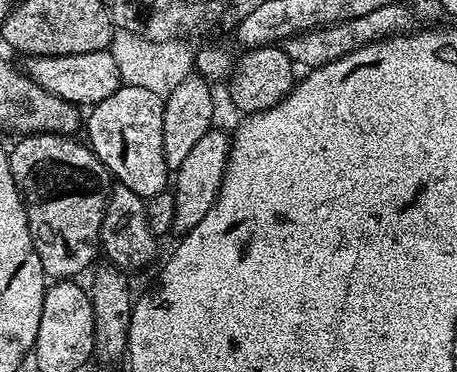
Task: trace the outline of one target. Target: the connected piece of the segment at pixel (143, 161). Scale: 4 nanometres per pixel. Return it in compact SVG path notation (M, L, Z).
M127 84L115 90L111 98L103 98L103 102L92 105L90 112L93 113L87 116L87 143L105 163L105 169L116 183L146 198L170 187L171 171L163 156L162 97L151 94L151 90L139 90L139 86Z

